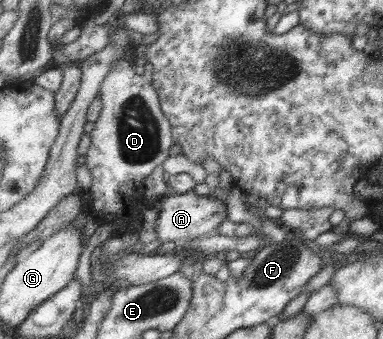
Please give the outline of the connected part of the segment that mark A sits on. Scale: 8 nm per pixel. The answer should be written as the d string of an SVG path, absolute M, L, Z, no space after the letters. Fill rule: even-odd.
M193 191L183 194L169 194L160 204L155 220L156 239L160 242L174 242L179 245L194 240L197 236L216 232L217 225L226 219L226 206L223 201L208 195L197 195Z

